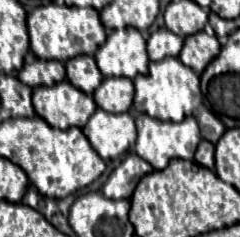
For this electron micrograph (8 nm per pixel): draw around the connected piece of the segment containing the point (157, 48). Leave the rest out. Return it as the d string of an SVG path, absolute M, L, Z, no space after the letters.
M159 28L147 40L149 60L163 60L167 56L177 56L181 52L181 46L183 46L183 38L171 34L167 28Z

